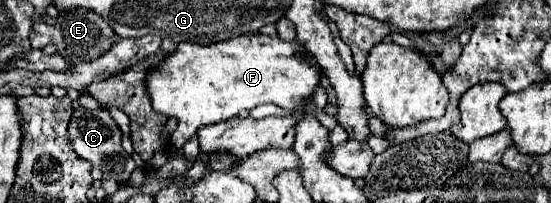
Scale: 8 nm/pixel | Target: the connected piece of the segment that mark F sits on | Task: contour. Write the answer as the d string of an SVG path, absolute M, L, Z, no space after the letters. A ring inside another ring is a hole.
M263 34L251 38L237 36L207 46L179 42L171 54L147 70L145 88L155 112L179 120L181 128L176 128L170 140L182 149L197 128L235 118L241 110L251 110L259 104L271 102L303 114L303 102L313 96L313 88L319 84L319 66L295 58L299 50L303 50L303 44L297 40L283 42L279 36L269 38ZM174 133L179 134L181 141L174 138Z

